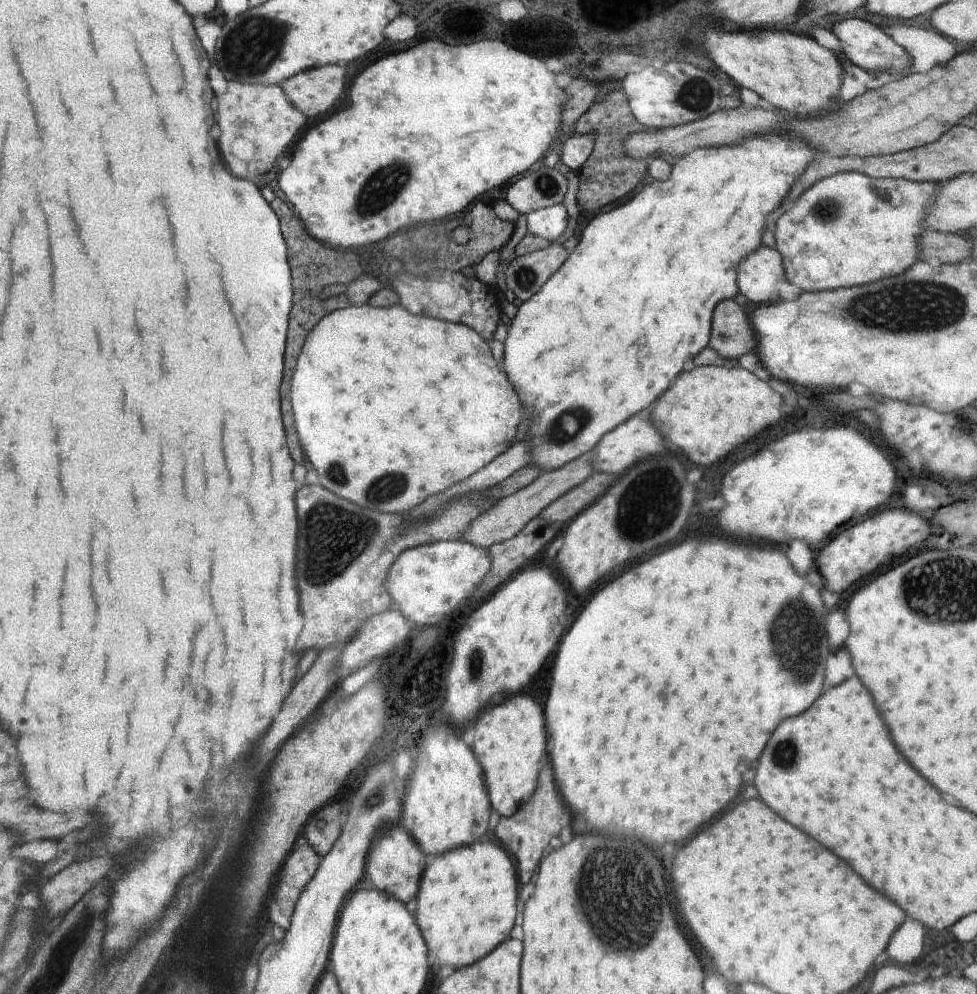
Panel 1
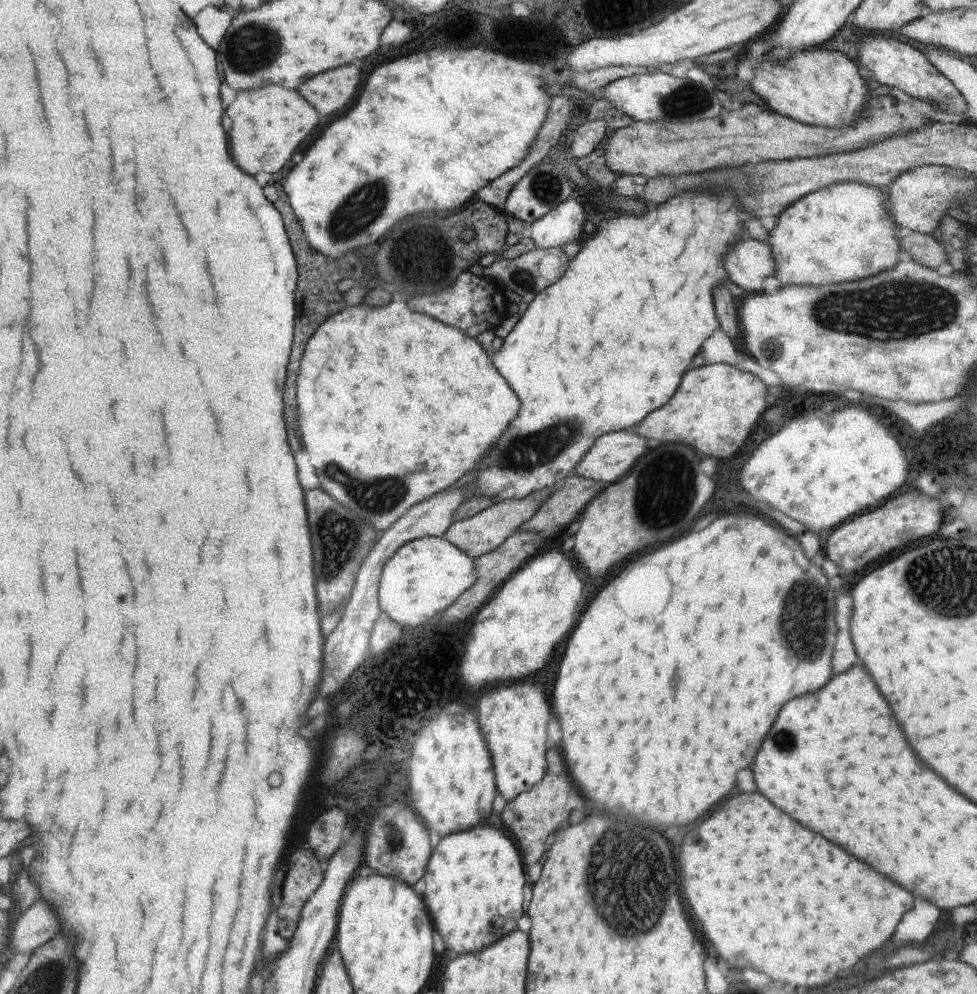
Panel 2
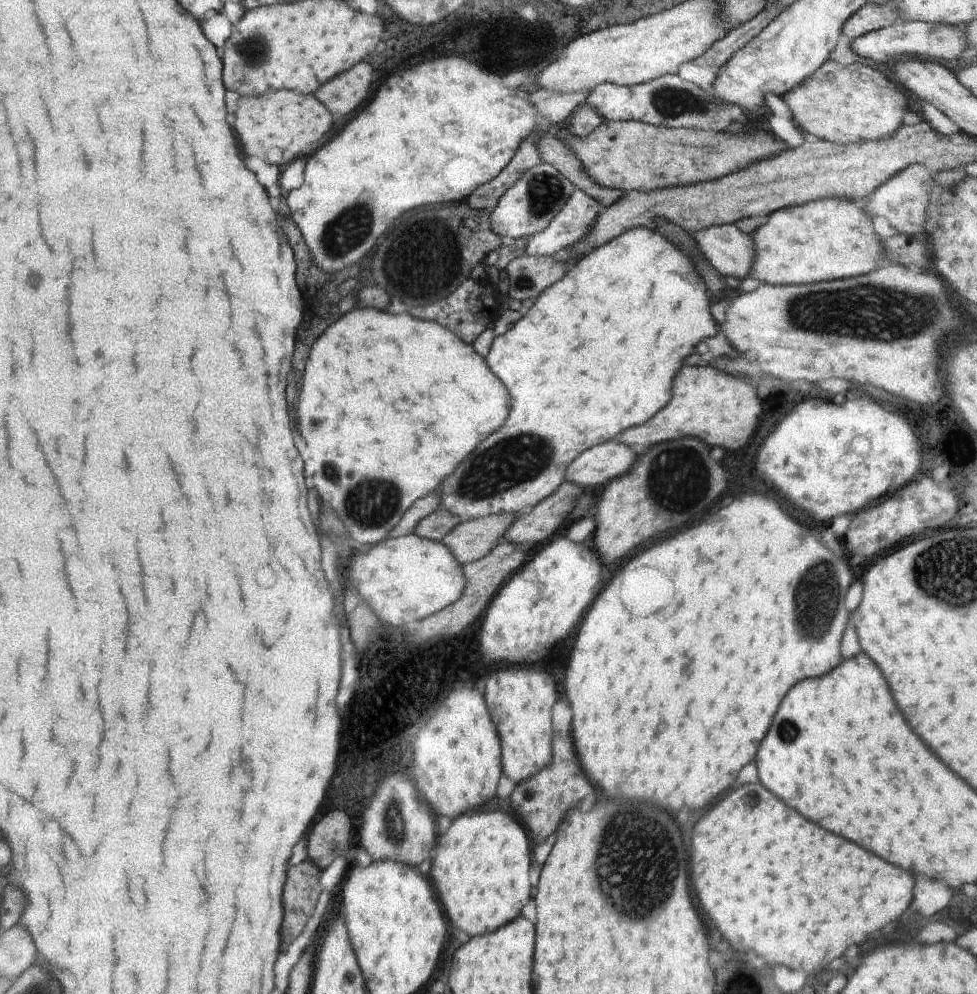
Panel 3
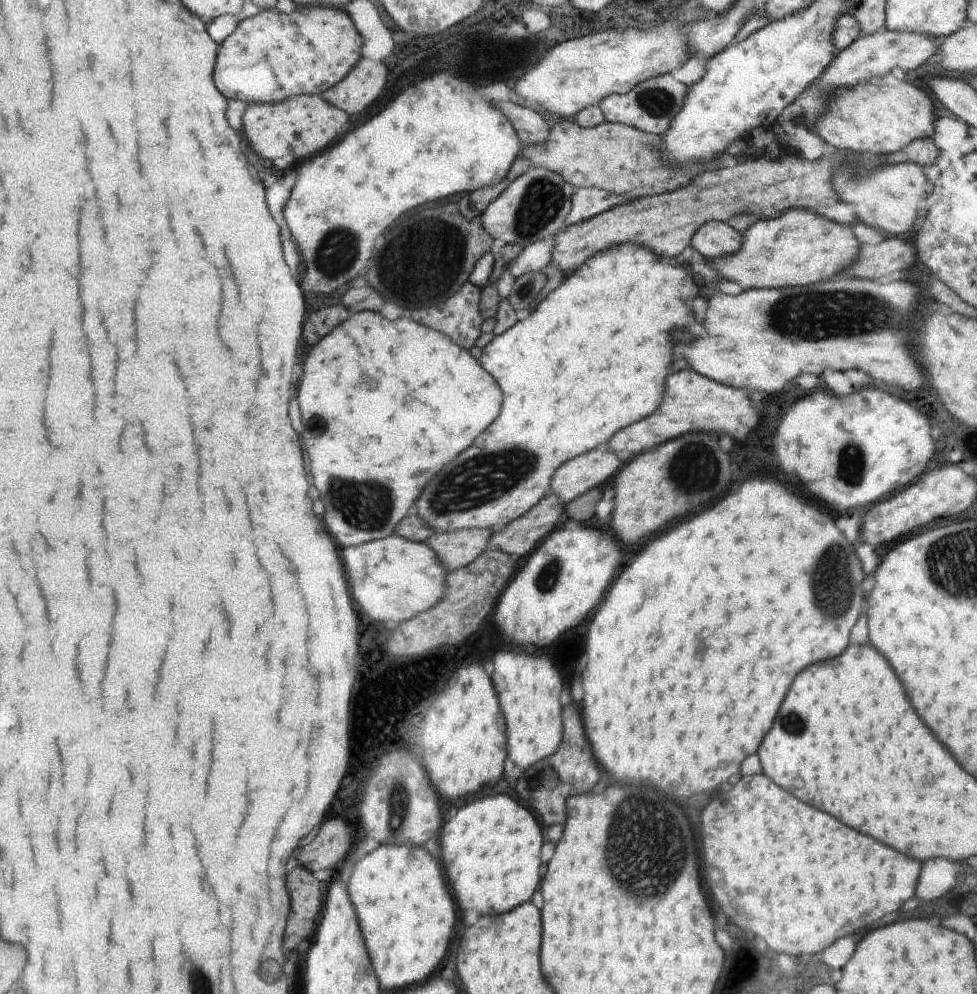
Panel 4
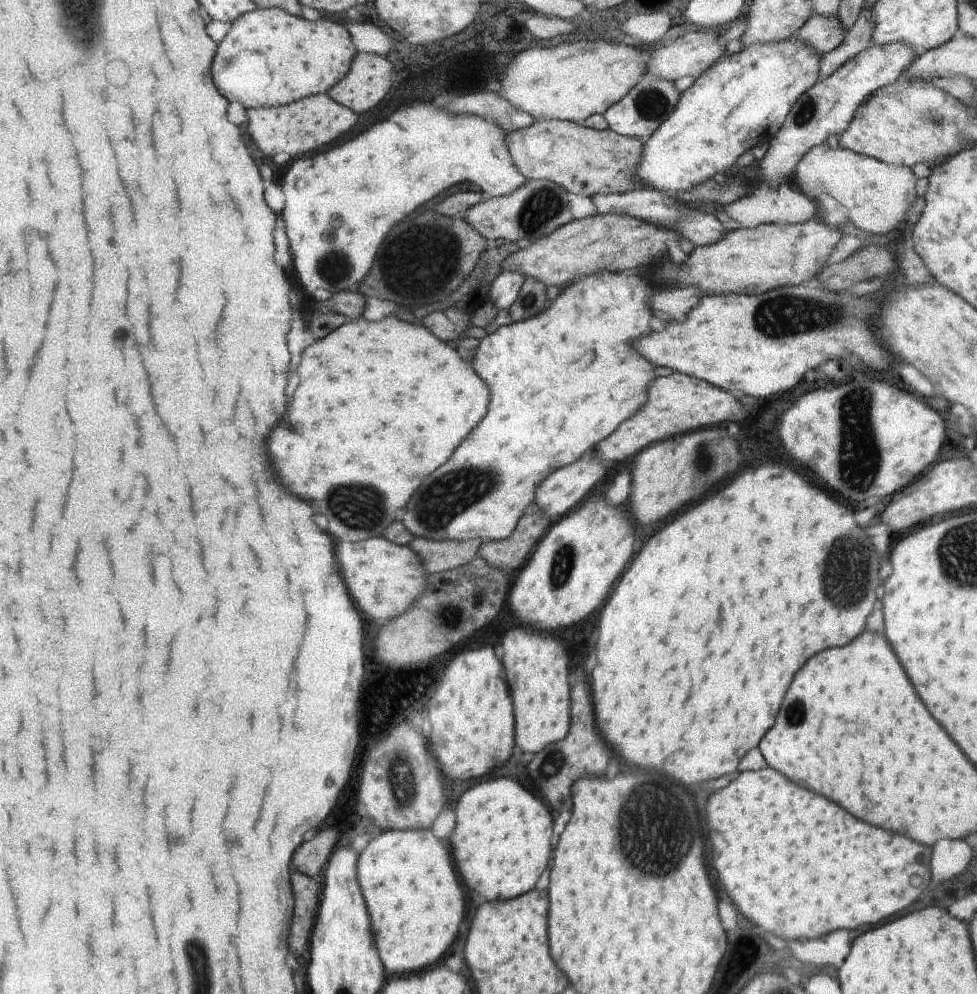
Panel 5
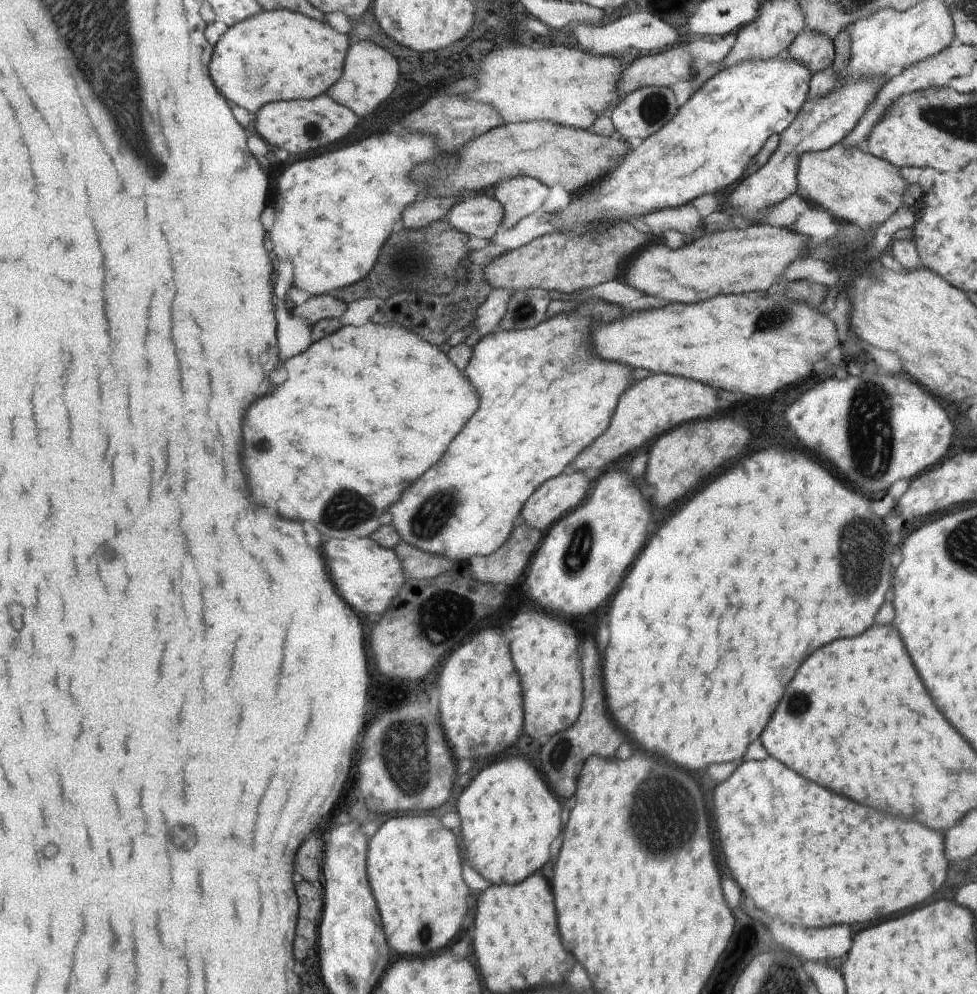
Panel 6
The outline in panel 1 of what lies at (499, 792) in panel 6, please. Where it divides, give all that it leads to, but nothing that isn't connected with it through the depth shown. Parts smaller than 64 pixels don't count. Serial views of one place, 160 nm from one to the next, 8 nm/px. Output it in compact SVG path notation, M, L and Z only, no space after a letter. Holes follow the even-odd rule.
M489 840L486 846L476 841L470 846L461 846L459 849L436 855L432 864L424 868L413 914L428 952L434 956L435 967L446 964L454 969L467 967L510 938L509 934L517 915L519 890L517 872L512 866L512 860L503 848L500 849Z

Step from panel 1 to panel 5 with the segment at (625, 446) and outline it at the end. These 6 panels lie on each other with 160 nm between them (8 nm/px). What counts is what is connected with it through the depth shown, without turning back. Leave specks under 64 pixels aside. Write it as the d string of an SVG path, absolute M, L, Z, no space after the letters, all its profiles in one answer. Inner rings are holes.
M585 455L549 474L538 486L535 492L534 508L540 508L542 512L554 521L572 510L585 494L588 494L606 474L607 465L598 457Z

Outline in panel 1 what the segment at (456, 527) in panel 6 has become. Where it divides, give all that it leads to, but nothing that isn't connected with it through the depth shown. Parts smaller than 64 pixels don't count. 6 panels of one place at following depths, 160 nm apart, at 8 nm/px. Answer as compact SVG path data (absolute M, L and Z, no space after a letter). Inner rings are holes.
M786 131L750 135L739 145L696 147L671 165L671 174L667 180L652 181L624 204L608 212L600 212L589 222L566 262L548 278L534 296L518 307L515 317L508 322L504 341L505 359L501 367L522 398L524 409L526 405L532 409L532 424L524 438L524 441L528 439L533 446L533 460L530 464L538 465L543 472L554 470L568 461L573 461L577 456L592 451L607 432L626 422L628 418L646 412L646 408L665 392L677 374L686 370L693 358L709 346L714 309L721 300L734 299L739 292L737 266L762 246L762 234L767 228L766 216L780 206L782 198L789 193L788 186L791 188L799 179L809 162L820 157L822 154L812 145Z

